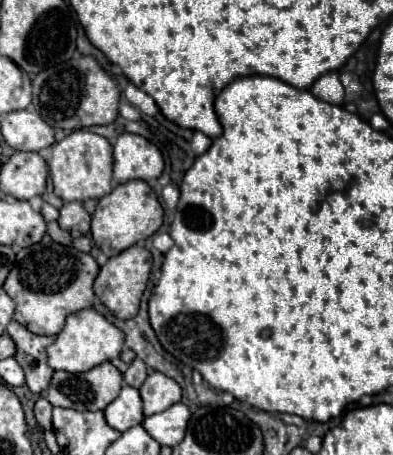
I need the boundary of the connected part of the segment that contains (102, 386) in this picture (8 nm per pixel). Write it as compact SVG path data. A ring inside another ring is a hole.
M103 362L103 364L99 364L87 372L81 372L81 374L55 372L53 380L45 392L45 398L53 406L73 408L79 412L97 412L97 410L105 410L119 396L121 382L123 382L123 374L111 362Z

